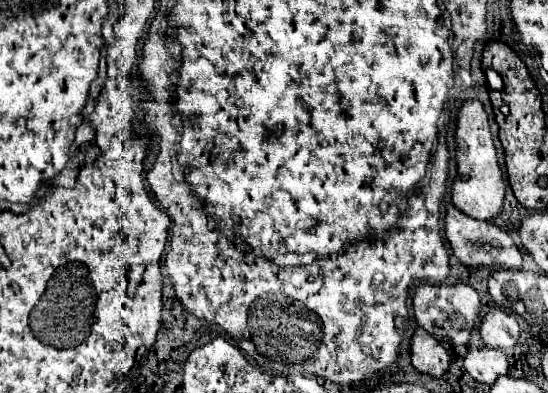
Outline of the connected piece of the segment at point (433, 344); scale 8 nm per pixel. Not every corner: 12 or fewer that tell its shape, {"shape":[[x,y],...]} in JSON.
{"shape":[[424,328],[410,342],[418,372],[442,376],[452,358]]}

